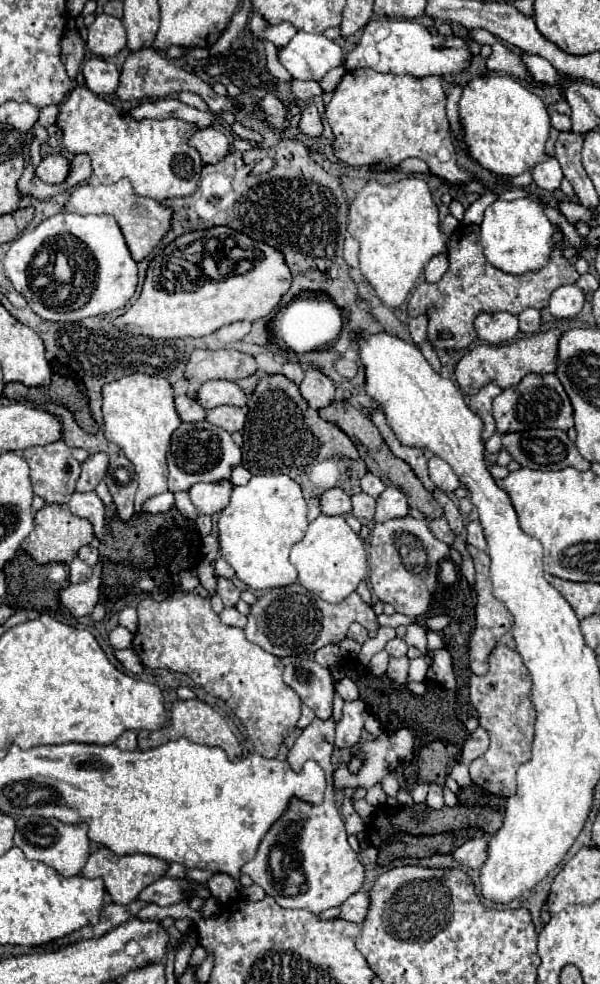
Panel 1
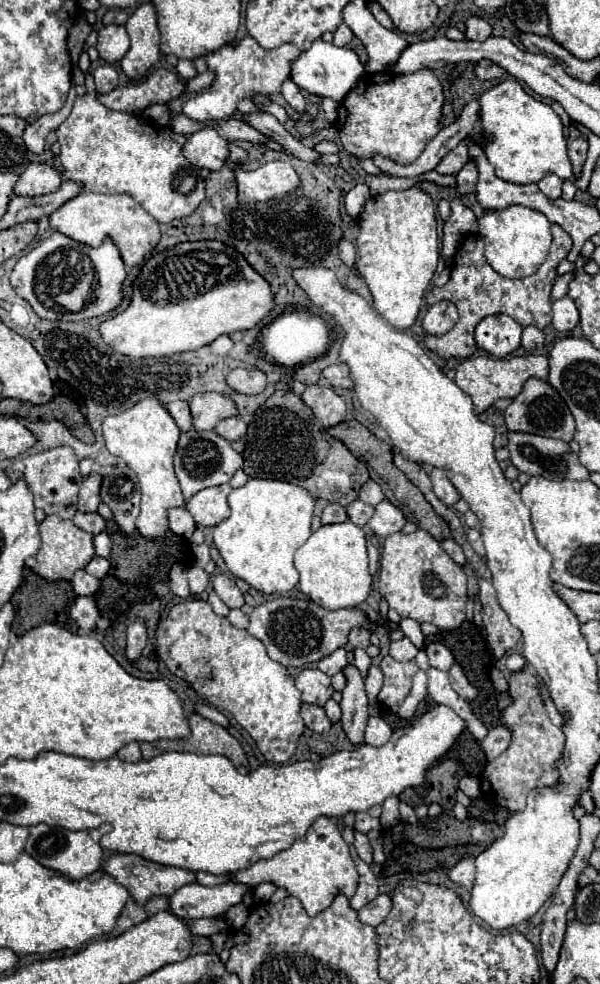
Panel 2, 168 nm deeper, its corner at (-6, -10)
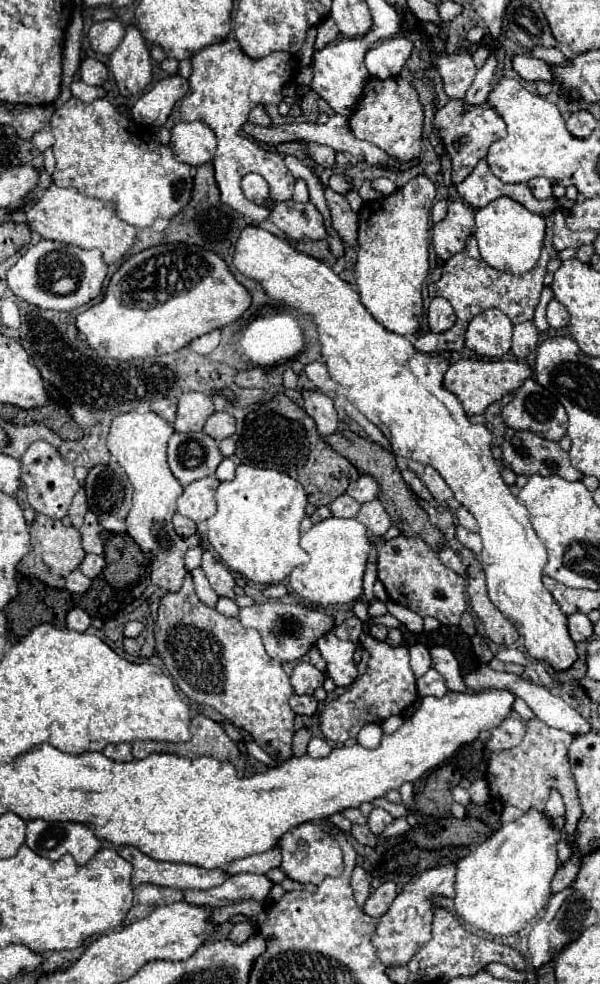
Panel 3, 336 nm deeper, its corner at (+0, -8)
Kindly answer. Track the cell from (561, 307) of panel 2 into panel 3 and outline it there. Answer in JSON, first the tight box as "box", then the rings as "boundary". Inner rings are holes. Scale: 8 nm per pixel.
{"box":[547,298,569,328],"boundary":[[[555,298],[549,302],[547,306],[547,322],[551,328],[563,328],[569,322],[569,312],[565,310],[565,306],[561,302],[557,302]]]}

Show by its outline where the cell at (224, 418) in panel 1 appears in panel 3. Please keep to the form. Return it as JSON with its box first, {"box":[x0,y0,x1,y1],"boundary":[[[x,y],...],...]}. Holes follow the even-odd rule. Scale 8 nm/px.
{"box":[203,412,235,442],"boundary":[[[215,412],[207,418],[203,432],[219,442],[223,438],[229,438],[235,432],[235,420],[227,412]]]}

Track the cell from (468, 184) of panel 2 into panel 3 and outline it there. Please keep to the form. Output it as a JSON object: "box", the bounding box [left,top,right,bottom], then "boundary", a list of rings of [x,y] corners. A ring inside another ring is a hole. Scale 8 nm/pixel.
{"box":[431,100,507,184],"boundary":[[[449,100],[443,108],[437,110],[431,124],[437,130],[437,136],[441,138],[443,146],[449,152],[449,158],[453,162],[453,184],[459,184],[461,180],[465,180],[471,174],[471,170],[477,166],[477,162],[487,156],[491,142],[507,136],[507,128],[505,128],[501,114],[495,114],[495,110],[489,102],[471,106],[465,100]]]}

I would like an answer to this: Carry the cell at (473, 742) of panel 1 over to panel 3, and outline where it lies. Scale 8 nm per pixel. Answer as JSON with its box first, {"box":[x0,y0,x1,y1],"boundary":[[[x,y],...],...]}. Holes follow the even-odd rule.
{"box":[487,718,527,752],"boundary":[[[507,718],[503,724],[499,724],[491,734],[491,740],[487,742],[487,748],[491,752],[501,752],[501,750],[509,750],[519,746],[519,742],[523,740],[523,734],[527,732],[525,722],[519,718]]]}

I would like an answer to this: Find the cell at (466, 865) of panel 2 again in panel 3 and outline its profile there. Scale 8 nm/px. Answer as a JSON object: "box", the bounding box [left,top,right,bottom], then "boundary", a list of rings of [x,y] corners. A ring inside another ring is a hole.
{"box":[371,866,455,968],"boundary":[[[439,866],[425,870],[419,876],[413,876],[397,894],[387,914],[379,918],[379,924],[375,928],[375,934],[371,938],[371,944],[377,948],[379,960],[387,968],[405,966],[413,954],[417,954],[429,940],[431,940],[431,922],[433,922],[433,896],[455,896],[455,866]]]}

